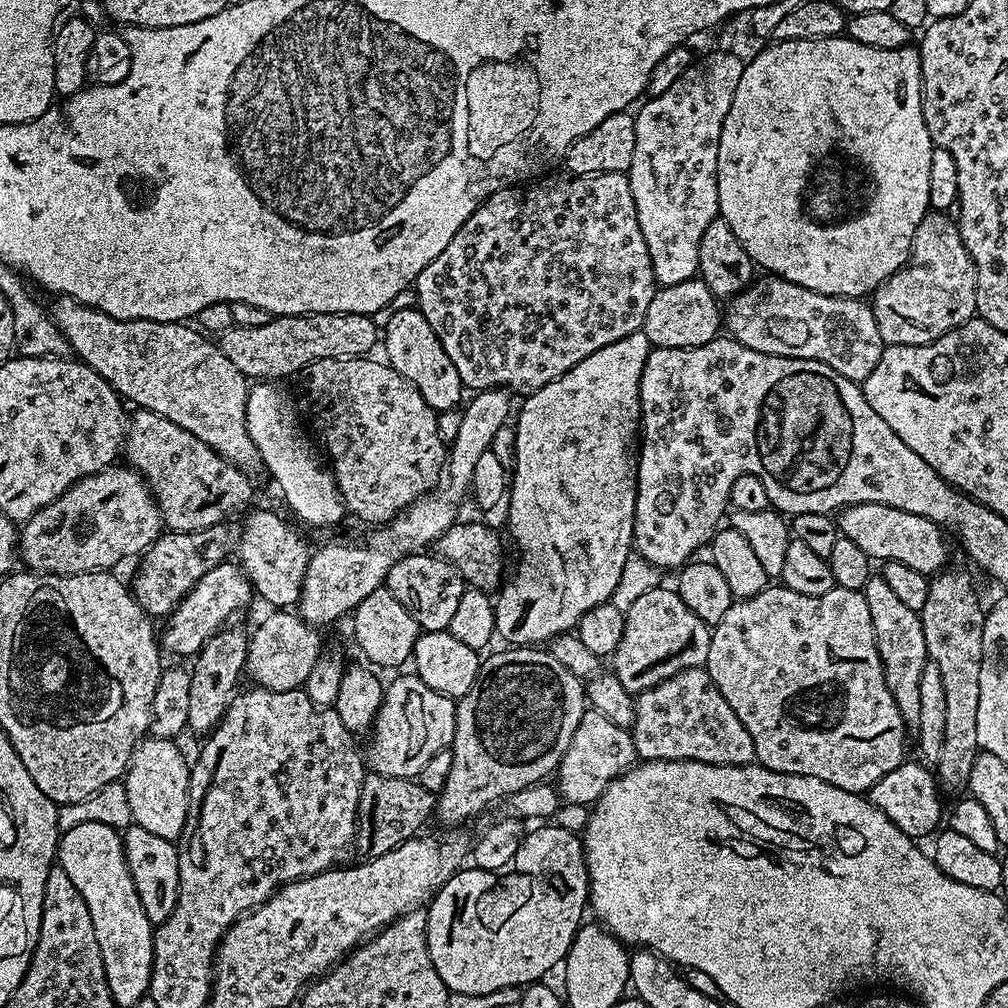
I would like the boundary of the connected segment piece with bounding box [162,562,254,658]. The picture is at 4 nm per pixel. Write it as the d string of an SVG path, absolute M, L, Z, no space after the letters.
M236 562L216 564L186 594L186 598L167 617L162 632L162 648L165 653L173 652L176 656L195 657L202 646L215 632L221 631L229 623L235 612L240 612L254 600L254 589L244 569Z

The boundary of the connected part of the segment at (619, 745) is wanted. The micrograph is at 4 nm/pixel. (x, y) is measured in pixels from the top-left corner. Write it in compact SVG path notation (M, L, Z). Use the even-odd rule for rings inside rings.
M589 707L578 722L578 730L574 730L574 738L570 738L570 746L566 746L566 754L554 773L554 784L563 803L592 806L600 799L606 786L610 786L610 782L633 767L637 760L631 731L610 722L610 718L606 718L606 714L602 714L597 708Z

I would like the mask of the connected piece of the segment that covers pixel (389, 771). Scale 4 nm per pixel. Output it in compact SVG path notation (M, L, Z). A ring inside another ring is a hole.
M415 674L394 677L392 684L390 680L385 687L384 701L376 715L376 723L370 729L372 741L368 744L368 752L366 748L367 767L378 776L393 776L403 780L419 777L422 766L426 766L426 762L430 762L438 750L451 745L456 729L456 705L457 701L453 697L430 690L430 686L426 686L426 682L422 682Z

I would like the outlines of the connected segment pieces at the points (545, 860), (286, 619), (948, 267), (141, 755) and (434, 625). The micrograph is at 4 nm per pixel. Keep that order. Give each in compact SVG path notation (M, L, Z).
M548 822L545 828L536 828L525 835L524 841L518 846L518 854L510 858L510 862L501 872L481 872L479 870L461 870L447 880L444 887L440 889L430 900L426 911L428 914L428 949L432 964L438 970L438 978L448 987L449 993L453 992L481 992L490 994L494 990L503 988L520 988L537 983L538 978L544 978L548 968L552 968L558 962L565 959L565 953L570 951L574 930L580 928L585 919L580 907L587 909L590 901L588 899L588 867L586 858L582 854L584 848L583 839L577 833L561 829L555 822Z
M272 610L269 613L269 616L257 626L256 633L251 633L248 642L247 675L252 675L251 683L261 688L269 688L275 692L297 691L306 682L310 670L314 670L314 662L321 654L320 636L316 633L317 629L304 621L295 611Z
M931 210L918 222L914 230L912 254L907 264L881 284L871 297L874 322L878 322L878 334L882 334L885 345L901 344L918 346L934 342L942 334L962 326L977 315L976 311L976 267L960 237L960 225L951 215Z
M157 736L145 738L137 744L128 763L128 770L122 777L126 786L126 798L130 798L130 814L132 824L142 826L142 830L150 830L150 834L158 834L158 838L166 838L173 842L179 841L184 833L188 817L188 787L190 786L190 760L184 757L176 740L163 740Z
M426 554L404 556L398 562L394 562L386 581L386 587L392 592L394 598L412 613L424 632L442 632L450 626L450 618L454 618L454 609L458 607L466 585L464 579L458 574L458 570L454 570L454 566L450 566L435 554L424 555Z

